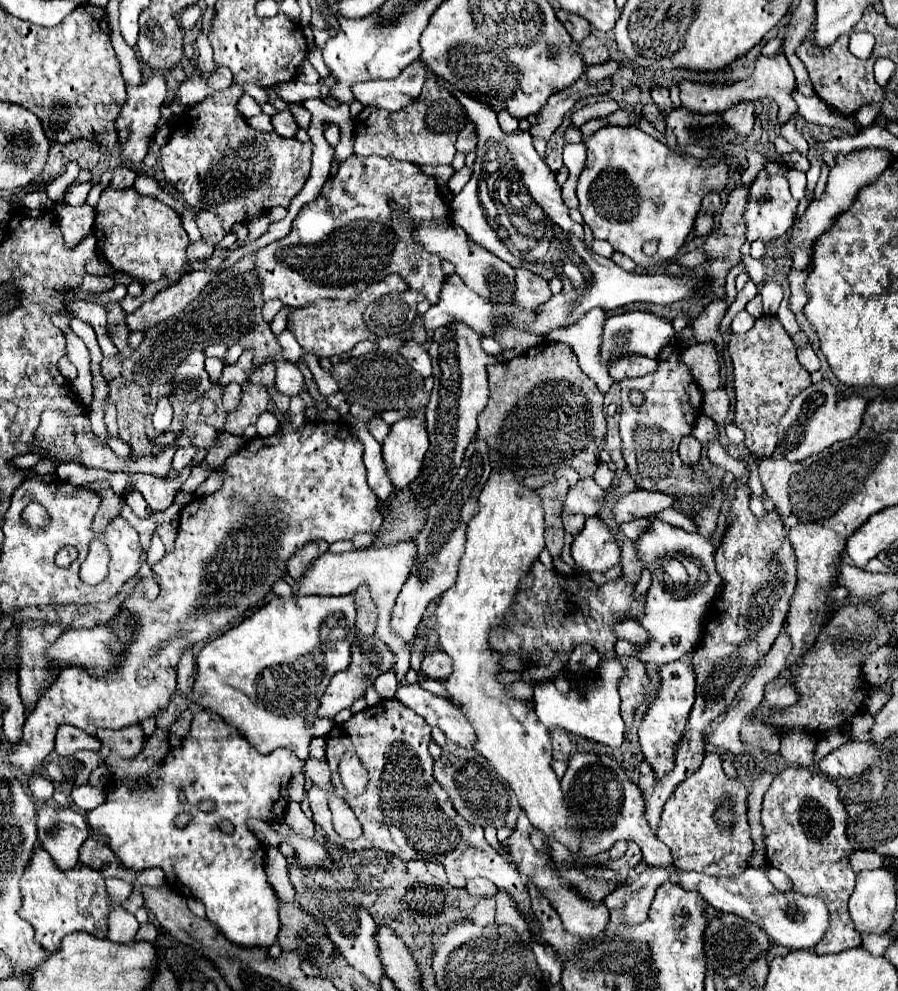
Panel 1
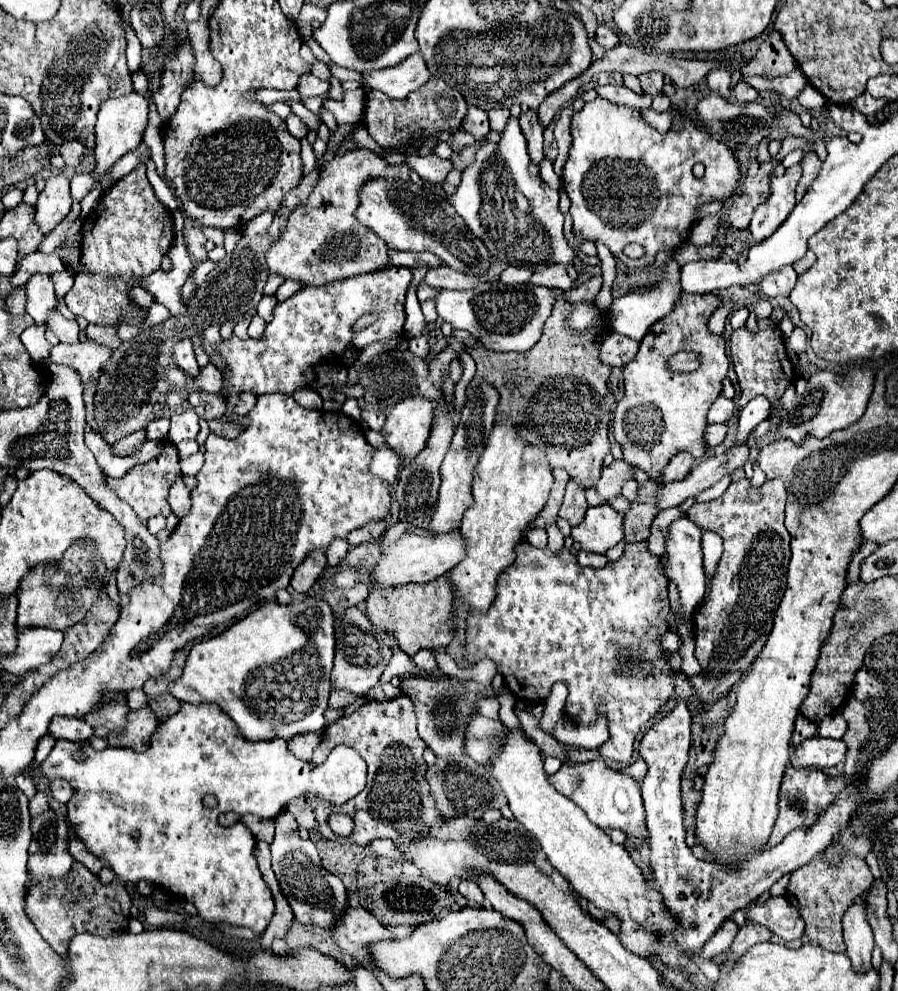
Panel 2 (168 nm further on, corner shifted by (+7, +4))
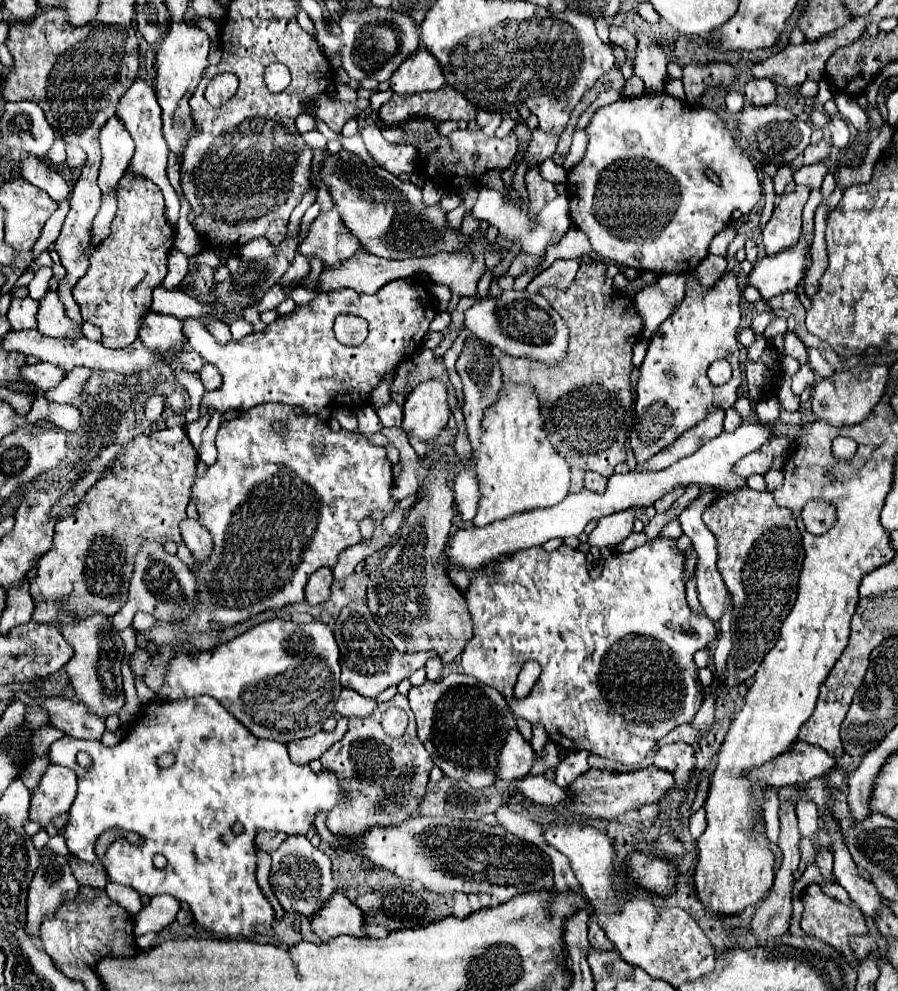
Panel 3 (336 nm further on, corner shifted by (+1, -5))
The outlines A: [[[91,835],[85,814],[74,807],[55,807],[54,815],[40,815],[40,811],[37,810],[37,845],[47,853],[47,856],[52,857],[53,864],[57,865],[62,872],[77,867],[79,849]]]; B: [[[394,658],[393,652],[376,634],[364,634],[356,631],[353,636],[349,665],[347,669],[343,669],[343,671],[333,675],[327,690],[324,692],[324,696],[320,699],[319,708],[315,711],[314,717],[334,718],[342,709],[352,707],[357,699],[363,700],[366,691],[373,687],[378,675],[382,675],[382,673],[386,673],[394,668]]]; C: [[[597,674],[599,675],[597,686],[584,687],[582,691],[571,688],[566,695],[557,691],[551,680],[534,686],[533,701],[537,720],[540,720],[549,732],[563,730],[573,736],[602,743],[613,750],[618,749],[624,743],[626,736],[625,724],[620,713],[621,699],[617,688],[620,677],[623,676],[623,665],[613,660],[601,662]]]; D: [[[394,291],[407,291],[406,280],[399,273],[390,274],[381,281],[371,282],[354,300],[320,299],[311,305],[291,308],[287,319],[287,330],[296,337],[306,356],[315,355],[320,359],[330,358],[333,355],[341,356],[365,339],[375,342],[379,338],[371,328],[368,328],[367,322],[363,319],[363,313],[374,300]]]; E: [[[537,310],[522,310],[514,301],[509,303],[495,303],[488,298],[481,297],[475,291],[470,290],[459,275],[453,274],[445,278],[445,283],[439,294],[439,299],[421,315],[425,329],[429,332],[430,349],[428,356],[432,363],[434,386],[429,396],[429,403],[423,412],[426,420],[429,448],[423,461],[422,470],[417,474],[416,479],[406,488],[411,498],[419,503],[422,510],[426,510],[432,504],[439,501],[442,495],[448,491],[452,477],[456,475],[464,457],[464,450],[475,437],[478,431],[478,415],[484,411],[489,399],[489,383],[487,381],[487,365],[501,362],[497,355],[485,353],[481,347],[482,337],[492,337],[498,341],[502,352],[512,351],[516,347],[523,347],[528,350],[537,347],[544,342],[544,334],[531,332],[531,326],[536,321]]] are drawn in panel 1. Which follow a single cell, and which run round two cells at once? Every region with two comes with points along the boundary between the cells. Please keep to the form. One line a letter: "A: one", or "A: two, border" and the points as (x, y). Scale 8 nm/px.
A: one
B: one
C: one
D: one
E: two, border (429, 333), (451, 322), (460, 321), (469, 328), (472, 328), (481, 337)

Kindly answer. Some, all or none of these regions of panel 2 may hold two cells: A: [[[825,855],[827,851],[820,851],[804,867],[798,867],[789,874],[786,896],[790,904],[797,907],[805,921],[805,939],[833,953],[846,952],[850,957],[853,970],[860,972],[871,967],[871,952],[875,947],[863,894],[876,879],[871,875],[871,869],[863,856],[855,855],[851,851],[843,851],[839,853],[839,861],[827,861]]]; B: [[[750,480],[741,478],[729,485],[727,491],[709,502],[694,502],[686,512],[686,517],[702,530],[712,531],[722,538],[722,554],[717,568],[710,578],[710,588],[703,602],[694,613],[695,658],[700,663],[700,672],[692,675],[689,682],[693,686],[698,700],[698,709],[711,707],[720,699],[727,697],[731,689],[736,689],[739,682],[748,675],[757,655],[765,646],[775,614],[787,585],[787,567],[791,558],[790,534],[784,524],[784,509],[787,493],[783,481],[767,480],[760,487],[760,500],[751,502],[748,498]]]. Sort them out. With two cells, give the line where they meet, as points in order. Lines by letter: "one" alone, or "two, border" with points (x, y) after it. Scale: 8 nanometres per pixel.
A: two, border (862, 895), (852, 902), (841, 918), (842, 937), (846, 951)
B: one

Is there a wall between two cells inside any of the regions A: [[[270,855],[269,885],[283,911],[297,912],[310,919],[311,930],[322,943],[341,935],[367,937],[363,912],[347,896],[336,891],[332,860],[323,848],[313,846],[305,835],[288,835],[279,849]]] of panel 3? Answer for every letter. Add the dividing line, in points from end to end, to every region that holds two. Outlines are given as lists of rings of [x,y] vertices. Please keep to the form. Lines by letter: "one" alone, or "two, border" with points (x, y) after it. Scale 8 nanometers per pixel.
A: two, border (336, 891), (323, 904), (310, 918)

